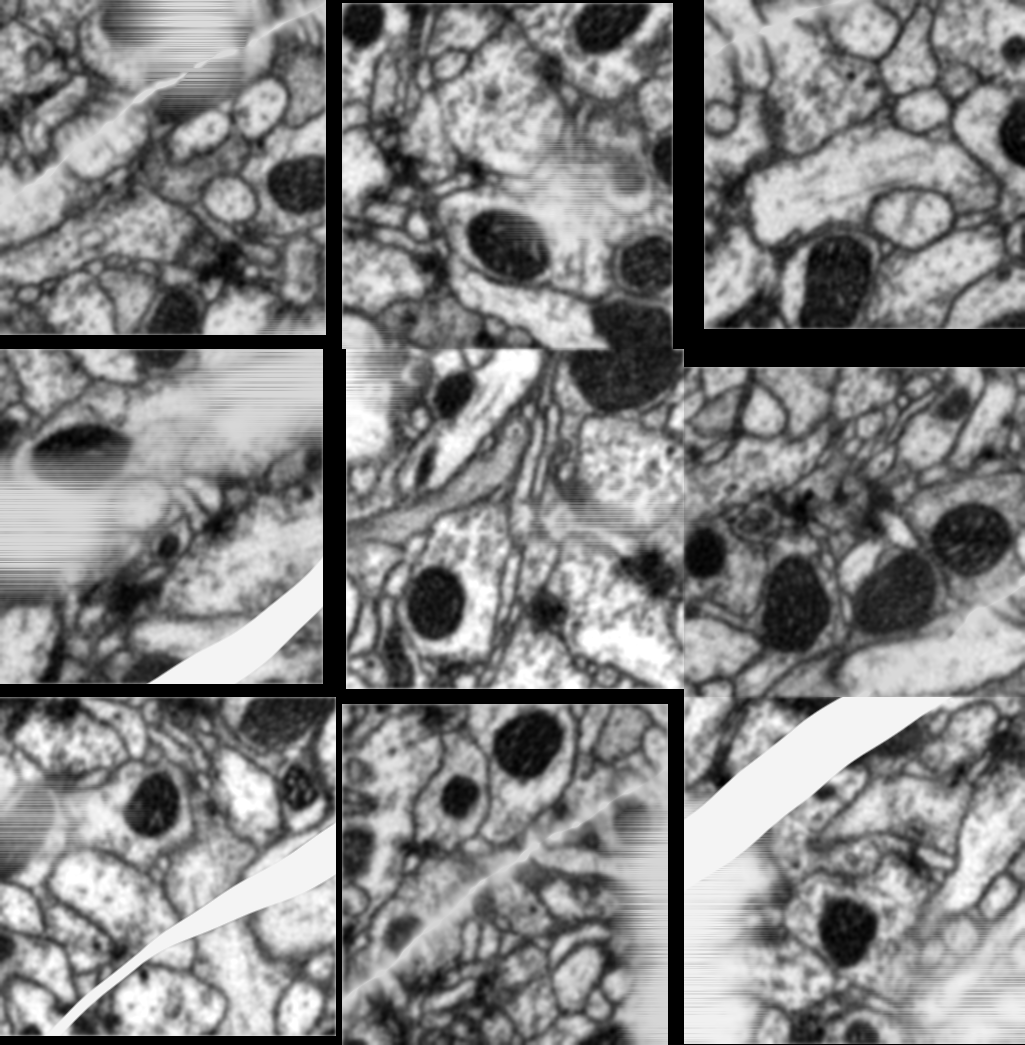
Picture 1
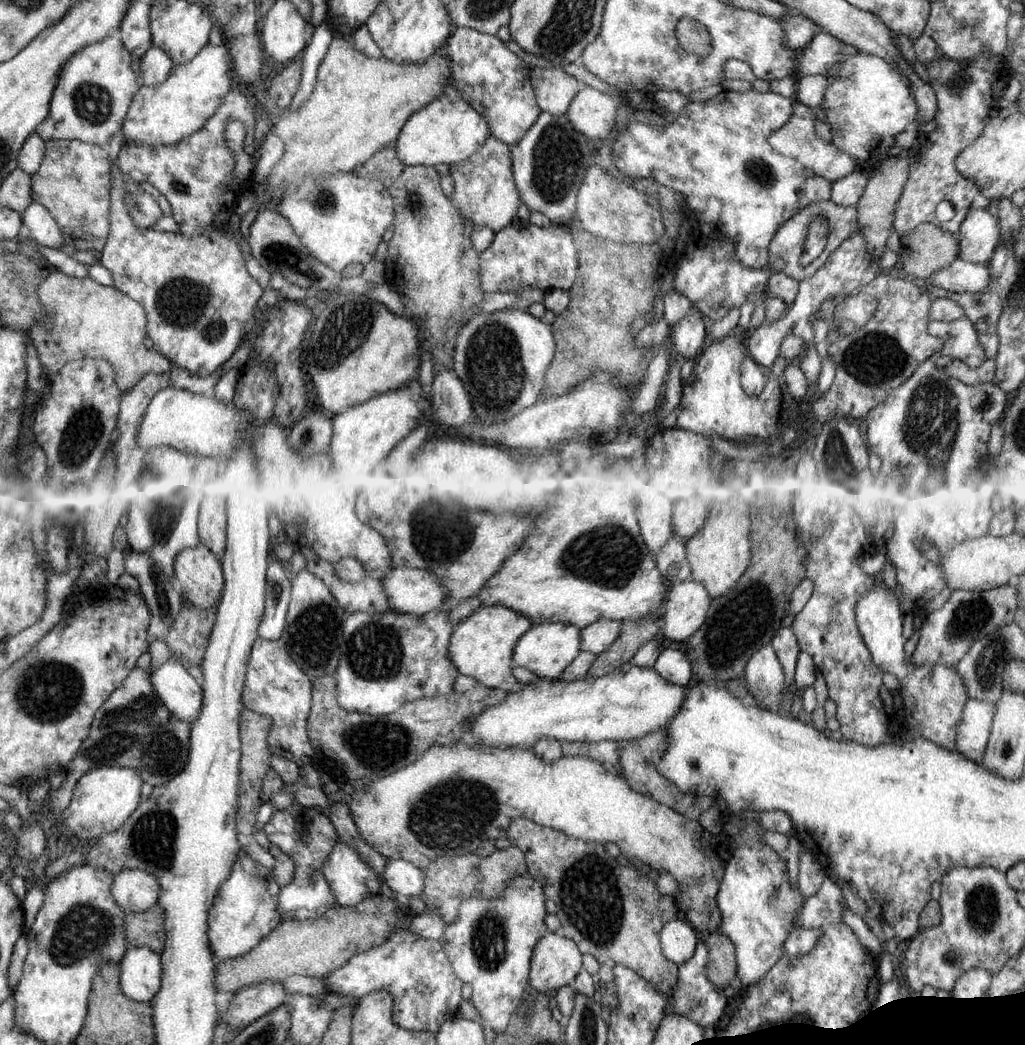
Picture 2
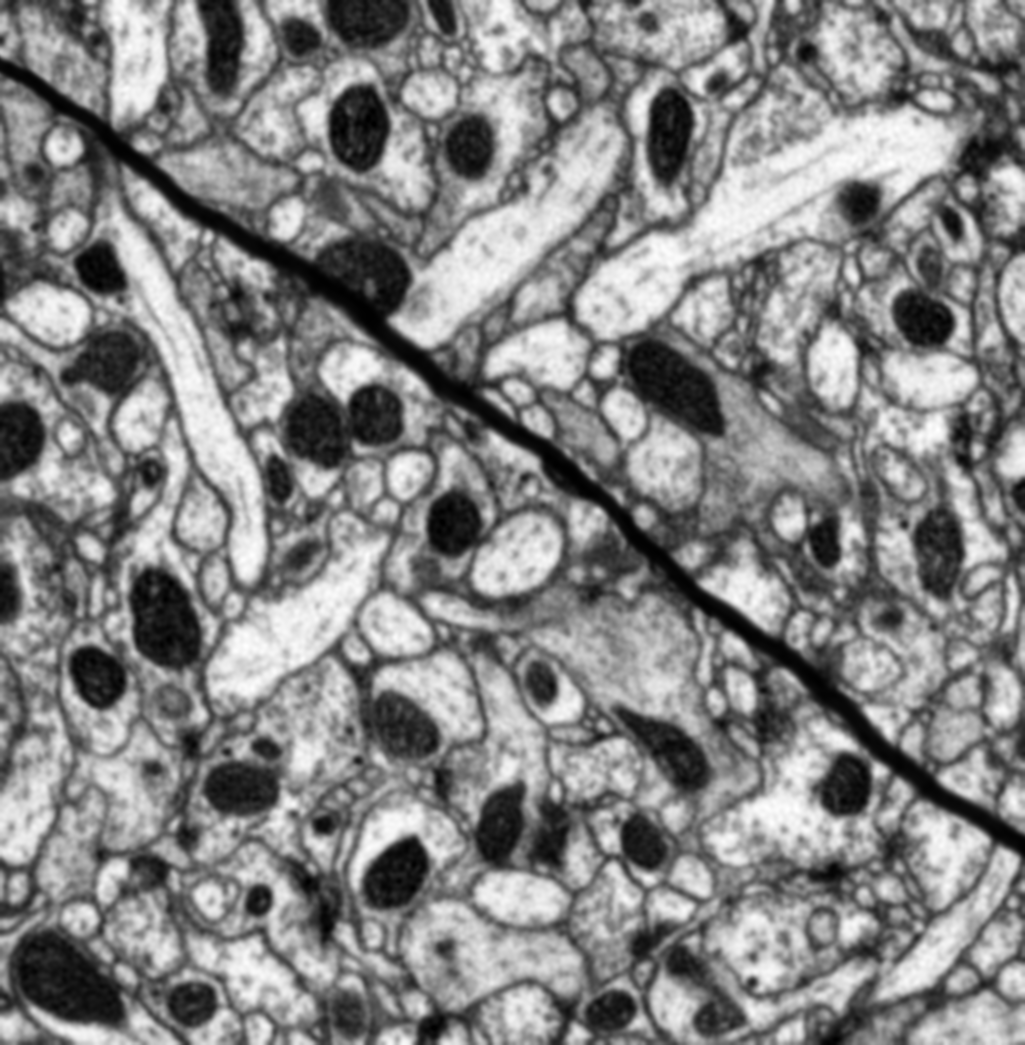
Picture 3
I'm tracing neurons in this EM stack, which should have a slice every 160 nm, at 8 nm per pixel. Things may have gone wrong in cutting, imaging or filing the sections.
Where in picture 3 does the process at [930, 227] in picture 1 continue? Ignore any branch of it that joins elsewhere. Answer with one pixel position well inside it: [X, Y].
[518, 556]

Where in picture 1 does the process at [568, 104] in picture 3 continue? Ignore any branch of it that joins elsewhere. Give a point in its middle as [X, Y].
[764, 415]

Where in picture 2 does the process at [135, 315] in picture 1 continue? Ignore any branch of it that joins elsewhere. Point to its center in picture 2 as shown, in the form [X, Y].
[254, 752]

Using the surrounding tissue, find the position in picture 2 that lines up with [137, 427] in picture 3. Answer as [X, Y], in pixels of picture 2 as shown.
[155, 674]

